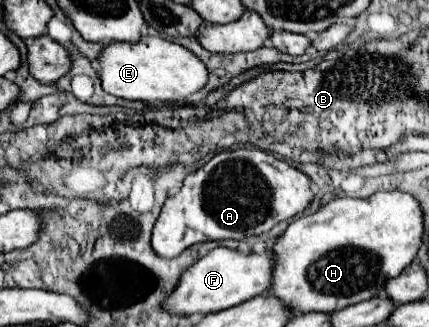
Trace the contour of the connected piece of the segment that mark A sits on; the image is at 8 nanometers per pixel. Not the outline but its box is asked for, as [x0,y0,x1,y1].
[151,148,311,258]

